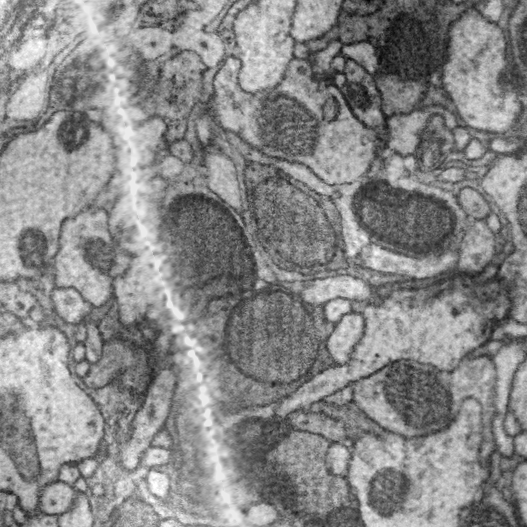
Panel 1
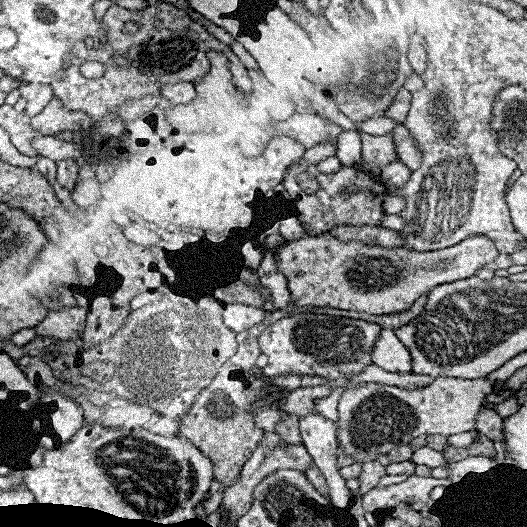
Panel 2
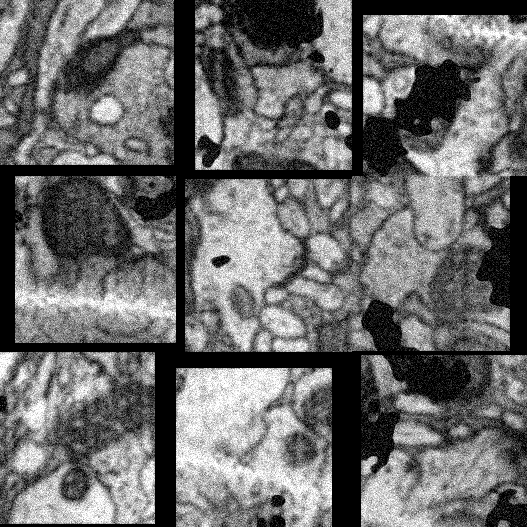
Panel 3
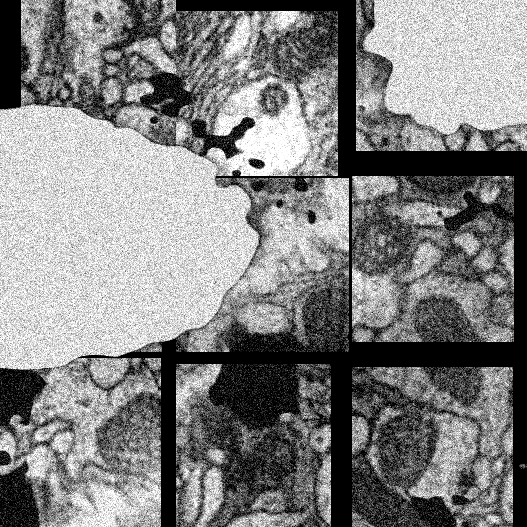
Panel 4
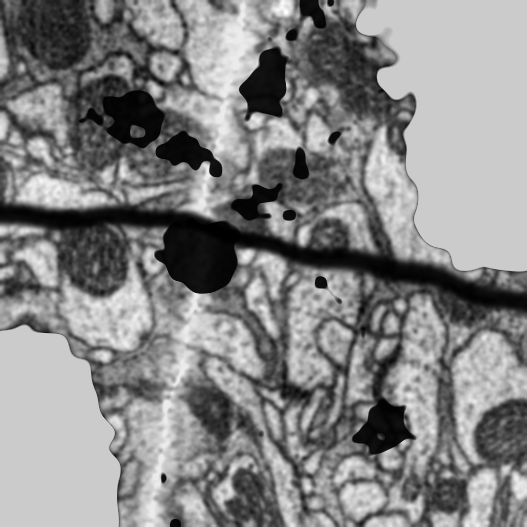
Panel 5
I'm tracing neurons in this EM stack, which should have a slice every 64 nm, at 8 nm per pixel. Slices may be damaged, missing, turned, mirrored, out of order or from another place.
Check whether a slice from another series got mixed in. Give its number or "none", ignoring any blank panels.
2

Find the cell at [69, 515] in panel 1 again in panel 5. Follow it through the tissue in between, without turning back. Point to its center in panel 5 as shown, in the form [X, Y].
[360, 500]

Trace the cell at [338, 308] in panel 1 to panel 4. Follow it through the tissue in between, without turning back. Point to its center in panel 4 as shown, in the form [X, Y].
[321, 438]

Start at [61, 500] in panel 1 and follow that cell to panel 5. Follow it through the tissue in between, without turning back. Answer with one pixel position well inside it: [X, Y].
[357, 466]

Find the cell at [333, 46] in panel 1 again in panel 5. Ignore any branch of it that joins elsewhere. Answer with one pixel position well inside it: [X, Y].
[156, 89]

